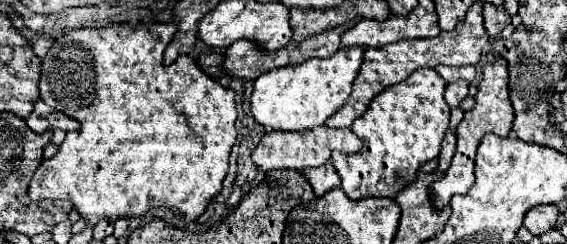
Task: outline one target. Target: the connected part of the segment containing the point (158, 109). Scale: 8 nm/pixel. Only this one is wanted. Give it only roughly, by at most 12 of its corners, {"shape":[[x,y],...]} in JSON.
{"shape":[[172,23],[76,29],[40,99],[76,119],[28,197],[86,227],[196,221],[236,141],[234,91]]}

